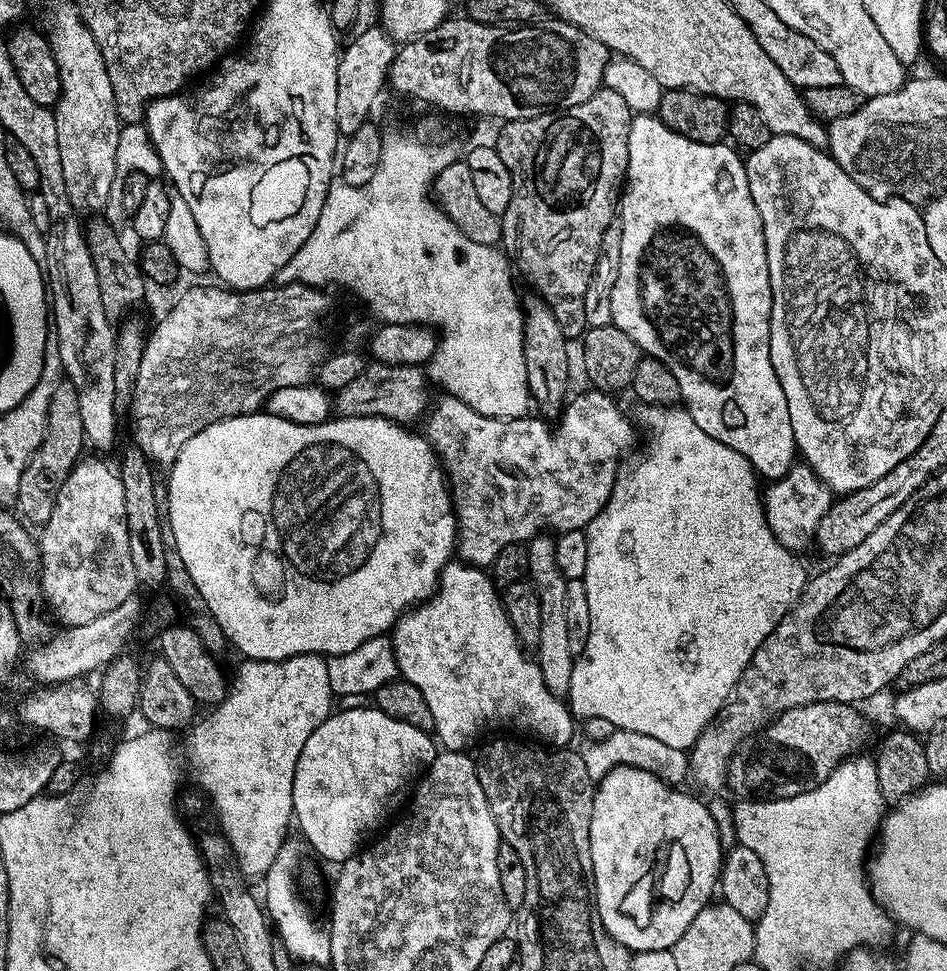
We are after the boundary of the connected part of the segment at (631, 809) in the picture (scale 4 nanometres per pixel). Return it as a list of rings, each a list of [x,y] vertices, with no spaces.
[[[628,765],[614,768],[599,780],[599,783],[595,785],[595,790],[594,810],[590,818],[590,858],[592,859],[594,881],[594,903],[602,926],[608,931],[610,938],[614,938],[614,942],[618,942],[623,948],[628,949],[629,953],[642,950],[671,950],[678,942],[678,938],[682,938],[682,934],[686,934],[686,926],[690,926],[690,922],[694,922],[694,918],[698,918],[701,910],[708,907],[717,891],[722,863],[718,826],[711,818],[708,805],[703,799],[700,801],[698,797],[691,796],[688,792],[679,792],[682,791],[679,787],[660,780],[646,770],[631,768]]]

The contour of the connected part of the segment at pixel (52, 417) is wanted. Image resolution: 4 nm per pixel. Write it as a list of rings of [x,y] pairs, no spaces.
[[[61,382],[52,392],[48,403],[48,430],[38,450],[34,450],[26,470],[22,470],[22,478],[18,482],[14,506],[20,510],[18,516],[21,521],[35,526],[50,522],[50,514],[54,514],[56,499],[66,478],[85,455],[84,446],[86,437],[82,426],[82,410],[78,407],[78,390],[74,390],[70,383]]]

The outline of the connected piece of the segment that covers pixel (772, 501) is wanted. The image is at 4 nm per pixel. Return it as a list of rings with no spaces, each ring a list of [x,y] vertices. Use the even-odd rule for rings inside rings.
[[[803,462],[793,464],[786,475],[771,481],[767,487],[763,489],[762,499],[770,530],[778,538],[778,542],[782,542],[782,546],[797,554],[803,553],[803,548],[815,541],[818,524],[833,504],[832,489],[826,487],[817,478],[816,471]]]

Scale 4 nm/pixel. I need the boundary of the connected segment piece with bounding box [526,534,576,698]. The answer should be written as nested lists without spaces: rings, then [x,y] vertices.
[[[537,534],[527,541],[528,572],[530,582],[536,587],[538,602],[542,602],[542,631],[534,649],[534,659],[542,670],[546,686],[554,695],[564,698],[569,695],[570,676],[576,669],[574,653],[570,650],[570,634],[566,627],[566,586],[562,570],[558,570],[556,542],[551,535]]]

